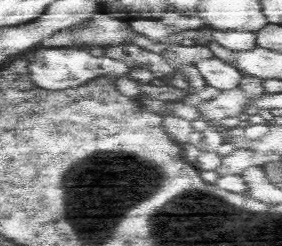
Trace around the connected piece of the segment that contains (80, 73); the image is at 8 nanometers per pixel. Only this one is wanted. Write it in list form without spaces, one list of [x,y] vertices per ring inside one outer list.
[[[42,48],[34,52],[34,58],[30,60],[30,74],[32,80],[44,88],[44,90],[62,90],[62,88],[72,88],[80,86],[88,80],[98,80],[98,78],[122,78],[128,76],[128,66],[120,60],[114,60],[110,56],[92,56],[86,50],[78,48]]]

